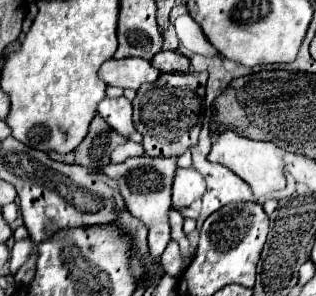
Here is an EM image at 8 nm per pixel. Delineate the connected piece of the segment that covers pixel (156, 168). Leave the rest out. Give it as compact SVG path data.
M129 158L123 164L109 164L103 168L103 172L111 178L117 178L119 188L123 192L123 198L127 200L127 210L143 220L149 226L149 252L151 258L161 258L165 246L169 244L169 224L167 224L167 212L171 209L171 184L175 176L175 162L173 158Z

